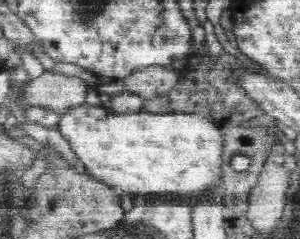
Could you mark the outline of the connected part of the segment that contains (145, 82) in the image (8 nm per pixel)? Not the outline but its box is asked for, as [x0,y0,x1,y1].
[123,65,178,99]

